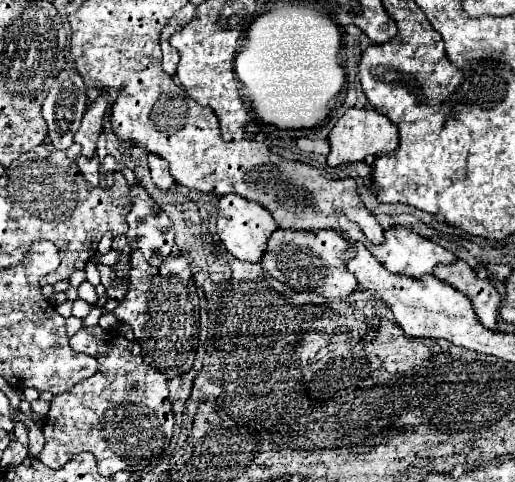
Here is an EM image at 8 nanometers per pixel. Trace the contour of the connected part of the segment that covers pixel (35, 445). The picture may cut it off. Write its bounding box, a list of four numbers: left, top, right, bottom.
[18,414,44,456]

